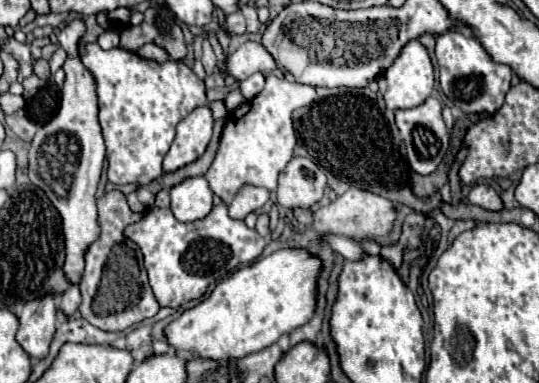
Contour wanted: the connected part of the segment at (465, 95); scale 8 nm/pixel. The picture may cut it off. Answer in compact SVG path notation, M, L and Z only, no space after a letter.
M443 33L437 37L435 55L439 61L439 81L443 93L465 113L495 113L511 87L513 71L507 65L495 63L475 37L465 37L461 33Z

